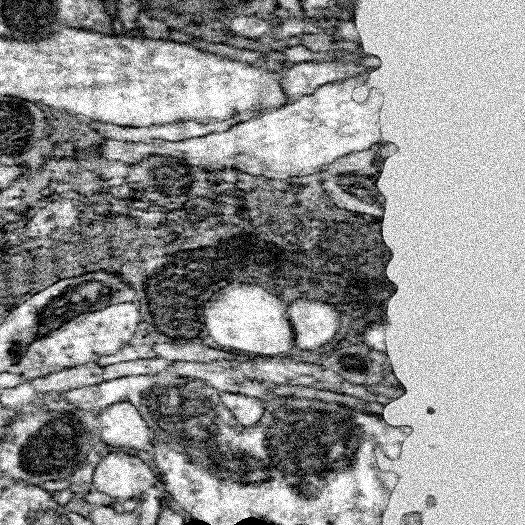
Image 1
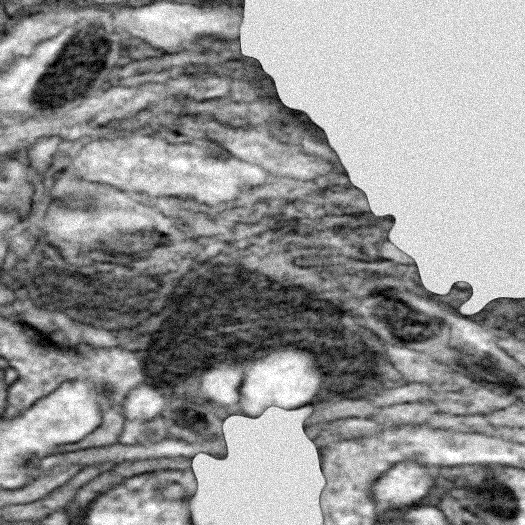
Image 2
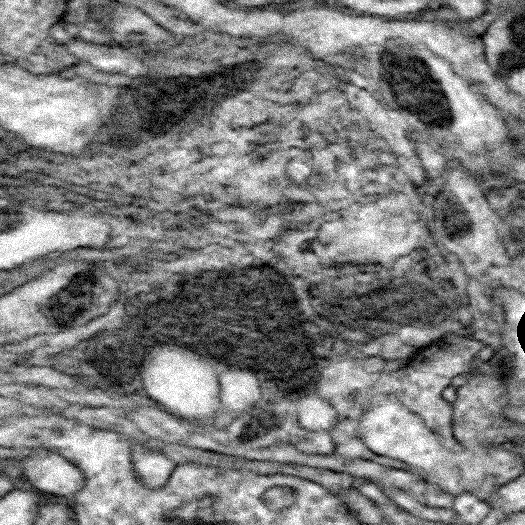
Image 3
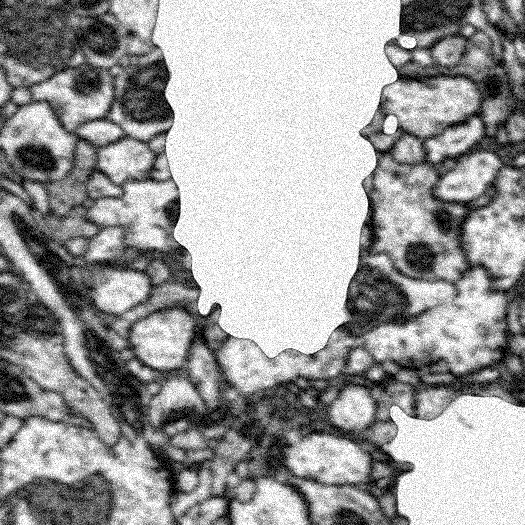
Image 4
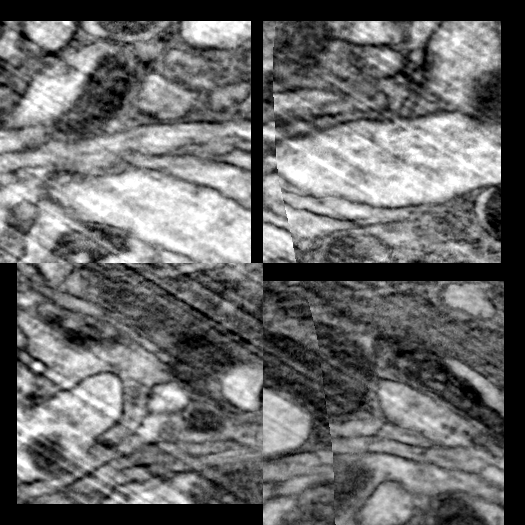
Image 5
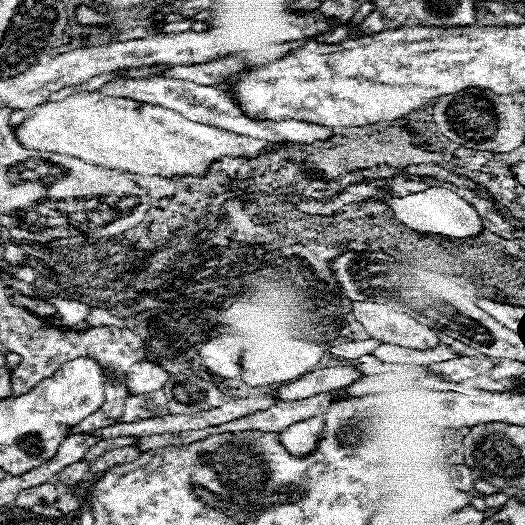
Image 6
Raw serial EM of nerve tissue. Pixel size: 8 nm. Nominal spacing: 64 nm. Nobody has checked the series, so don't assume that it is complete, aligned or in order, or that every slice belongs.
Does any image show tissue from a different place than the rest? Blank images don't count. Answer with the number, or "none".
4

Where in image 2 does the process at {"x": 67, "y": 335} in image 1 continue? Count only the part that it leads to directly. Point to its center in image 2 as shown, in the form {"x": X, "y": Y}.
{"x": 417, "y": 368}

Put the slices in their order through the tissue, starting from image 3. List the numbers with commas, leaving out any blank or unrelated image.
3, 2, 6, 5, 1

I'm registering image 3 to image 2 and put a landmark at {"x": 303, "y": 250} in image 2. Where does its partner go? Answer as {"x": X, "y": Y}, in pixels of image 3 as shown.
{"x": 168, "y": 244}

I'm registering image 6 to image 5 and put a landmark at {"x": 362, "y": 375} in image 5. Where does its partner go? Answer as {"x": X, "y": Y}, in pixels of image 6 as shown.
{"x": 339, "y": 300}

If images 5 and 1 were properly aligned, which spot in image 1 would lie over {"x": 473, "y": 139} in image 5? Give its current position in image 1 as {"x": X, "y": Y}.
{"x": 50, "y": 55}

